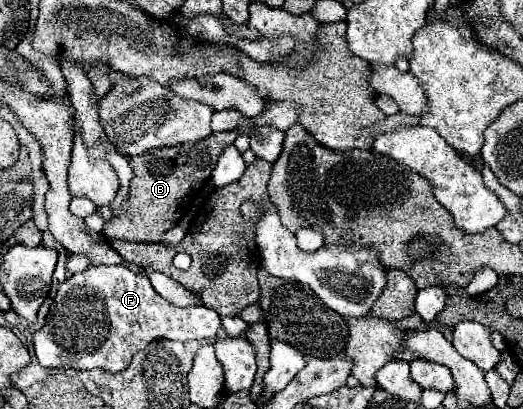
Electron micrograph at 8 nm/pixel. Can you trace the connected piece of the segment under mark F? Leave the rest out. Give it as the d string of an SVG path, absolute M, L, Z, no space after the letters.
M96 266L86 268L80 274L74 274L66 282L60 284L56 298L50 306L50 312L46 316L46 324L42 330L34 332L32 342L36 348L36 358L44 368L74 368L74 370L92 370L102 368L106 372L120 372L124 370L132 356L140 350L144 350L152 340L216 340L222 332L220 316L206 308L176 308L168 300L164 300L150 284L148 276L134 274L126 266Z

